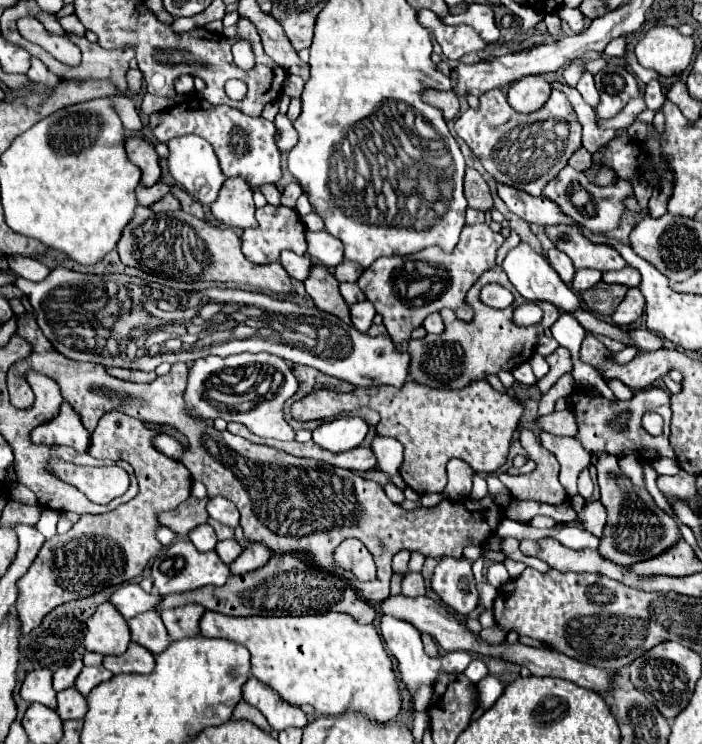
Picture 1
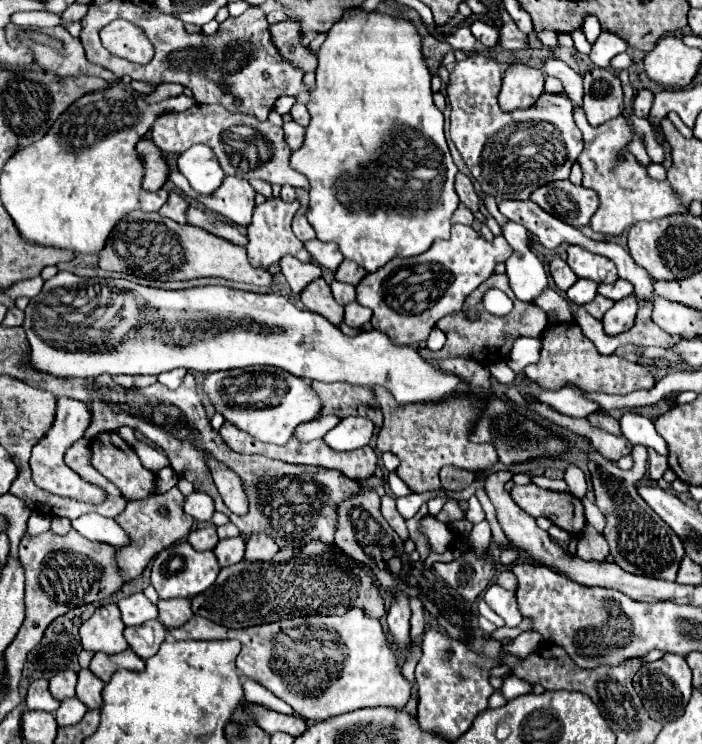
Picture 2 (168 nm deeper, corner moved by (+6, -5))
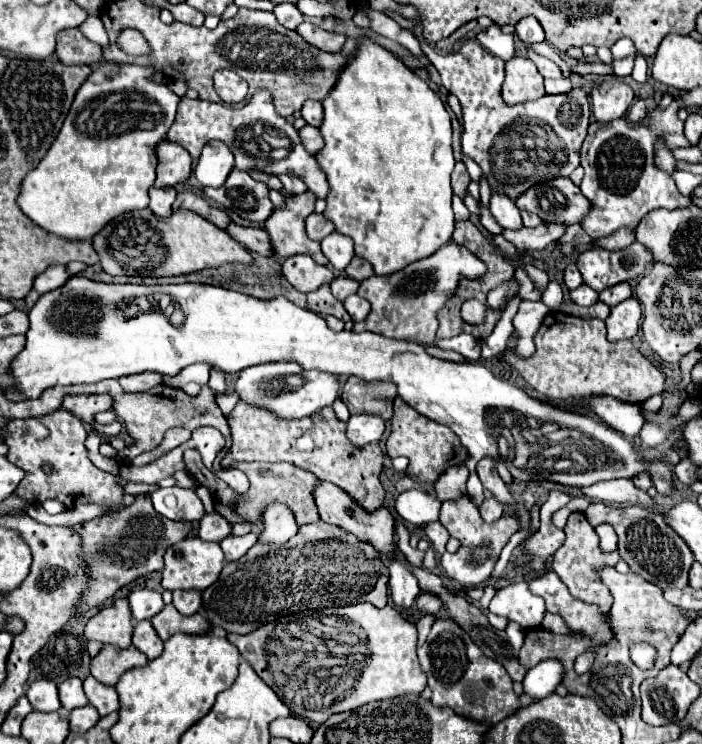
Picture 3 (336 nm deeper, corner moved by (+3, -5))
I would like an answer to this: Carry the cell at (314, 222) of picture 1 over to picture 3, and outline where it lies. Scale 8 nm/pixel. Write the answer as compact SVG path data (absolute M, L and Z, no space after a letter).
M309 214L305 220L305 228L307 228L307 236L315 242L323 240L325 236L329 236L333 232L331 222L323 218L323 214Z

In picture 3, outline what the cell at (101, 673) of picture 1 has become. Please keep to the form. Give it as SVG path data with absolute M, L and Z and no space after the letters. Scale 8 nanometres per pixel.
M87 676L83 682L83 690L85 690L89 704L95 706L101 716L107 716L119 708L119 696L113 686L105 686L93 676Z

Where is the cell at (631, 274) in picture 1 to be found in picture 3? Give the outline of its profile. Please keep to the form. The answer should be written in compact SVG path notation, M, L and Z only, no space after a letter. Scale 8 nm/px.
M619 282L619 284L599 292L599 300L603 300L607 306L615 306L615 304L619 304L631 296L633 296L633 290L631 290L629 282Z

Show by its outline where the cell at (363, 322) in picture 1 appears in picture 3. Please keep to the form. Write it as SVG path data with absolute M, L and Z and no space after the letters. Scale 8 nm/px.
M357 294L349 296L343 304L345 304L345 310L349 312L349 316L351 316L351 320L353 320L353 322L361 322L361 320L365 320L365 318L367 318L367 314L371 312L369 302L367 302L367 300L363 300L363 298L359 298Z

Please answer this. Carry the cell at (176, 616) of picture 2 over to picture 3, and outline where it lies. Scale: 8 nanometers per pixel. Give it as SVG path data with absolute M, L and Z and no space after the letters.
M175 590L173 592L173 602L171 602L183 616L191 616L201 608L201 594L199 592L183 592Z

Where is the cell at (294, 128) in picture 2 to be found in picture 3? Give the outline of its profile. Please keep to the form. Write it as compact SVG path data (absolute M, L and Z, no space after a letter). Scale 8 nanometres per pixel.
M303 126L299 130L299 138L303 142L303 148L311 154L315 154L319 148L323 148L323 138L319 136L319 130L315 126Z

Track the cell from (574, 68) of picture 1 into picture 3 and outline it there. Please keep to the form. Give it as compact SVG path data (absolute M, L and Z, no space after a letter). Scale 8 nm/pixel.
M567 78L563 80L545 80L545 92L547 94L563 94L563 92L569 92L573 86Z

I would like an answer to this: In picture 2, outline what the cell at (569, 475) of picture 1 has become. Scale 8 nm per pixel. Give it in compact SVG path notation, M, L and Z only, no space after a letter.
M570 466L564 474L564 482L568 484L570 488L570 494L574 494L576 498L584 498L586 496L586 478L584 478L584 472L576 466Z

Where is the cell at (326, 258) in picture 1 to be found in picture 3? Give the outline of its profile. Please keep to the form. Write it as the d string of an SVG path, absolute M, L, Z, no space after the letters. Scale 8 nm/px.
M329 234L327 238L321 240L321 250L327 256L327 260L333 264L333 268L337 270L345 270L347 264L351 262L353 254L353 240L343 236L343 234Z

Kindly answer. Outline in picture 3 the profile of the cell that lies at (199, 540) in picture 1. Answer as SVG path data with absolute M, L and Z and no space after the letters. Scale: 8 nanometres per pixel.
M205 514L199 526L199 538L205 542L221 542L231 532L229 522L221 514Z

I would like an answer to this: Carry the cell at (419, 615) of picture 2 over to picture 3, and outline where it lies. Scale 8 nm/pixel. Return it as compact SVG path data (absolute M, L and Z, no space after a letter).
M419 594L415 604L417 604L417 610L423 614L437 614L441 608L439 600L435 600L435 596L427 596L427 594Z

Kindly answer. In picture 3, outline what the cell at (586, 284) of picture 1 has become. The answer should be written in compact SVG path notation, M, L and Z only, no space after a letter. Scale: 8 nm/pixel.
M581 284L579 288L571 290L569 296L571 296L571 300L573 300L575 304L579 304L579 306L593 306L593 304L599 300L597 292L591 290L591 286L587 286L587 284Z

